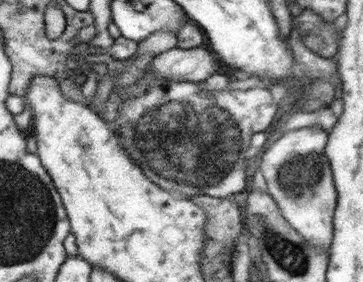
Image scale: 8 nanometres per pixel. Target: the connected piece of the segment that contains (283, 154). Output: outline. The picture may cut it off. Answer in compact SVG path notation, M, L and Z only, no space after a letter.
M320 125L287 131L264 152L258 166L270 194L284 219L315 251L329 255L333 239L333 217L337 206L329 159L325 153L329 132Z

